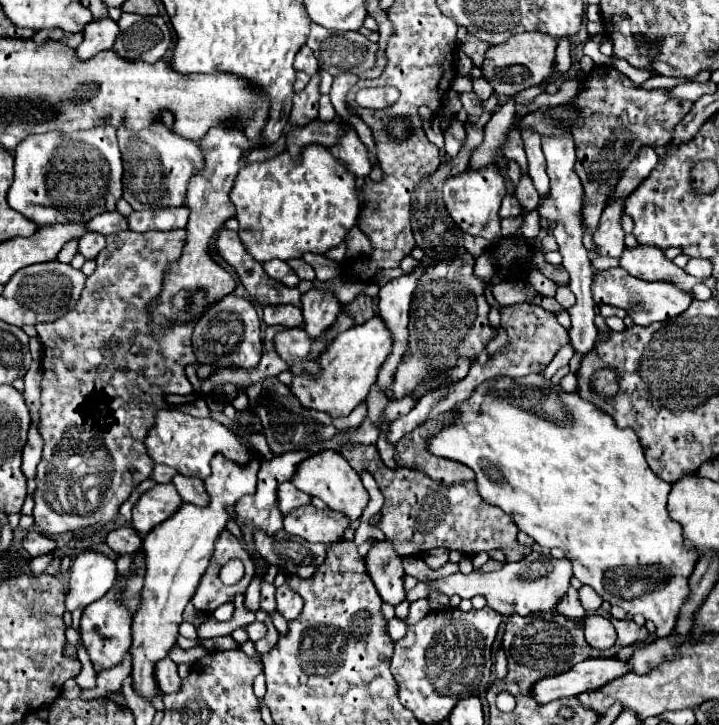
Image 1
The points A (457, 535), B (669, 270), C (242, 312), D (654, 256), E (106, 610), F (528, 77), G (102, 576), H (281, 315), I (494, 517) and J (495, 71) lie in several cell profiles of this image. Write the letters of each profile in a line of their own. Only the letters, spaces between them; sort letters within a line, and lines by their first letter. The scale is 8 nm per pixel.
A I
B D
C
E
F J
G
H

